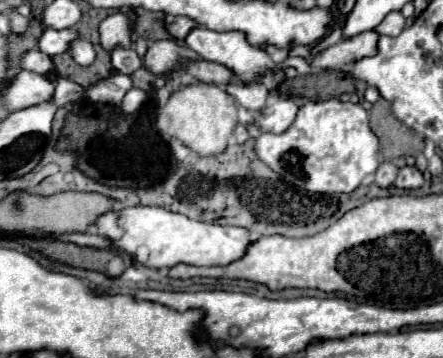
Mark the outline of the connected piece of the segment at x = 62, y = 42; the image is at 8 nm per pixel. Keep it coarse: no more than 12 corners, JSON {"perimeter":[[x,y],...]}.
{"perimeter":[[49,27],[37,45],[43,53],[55,57],[65,53],[77,35],[69,29]]}

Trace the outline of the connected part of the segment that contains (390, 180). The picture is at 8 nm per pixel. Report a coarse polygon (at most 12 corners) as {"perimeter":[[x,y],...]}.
{"perimeter":[[383,161],[375,173],[379,187],[391,187],[397,177],[397,165]]}

